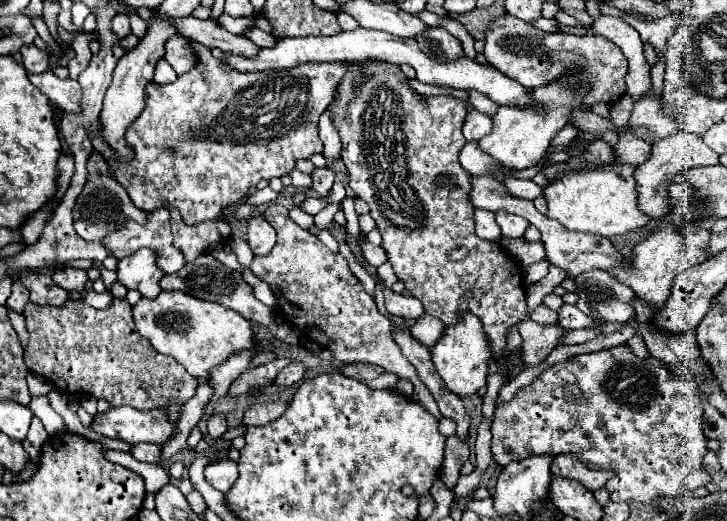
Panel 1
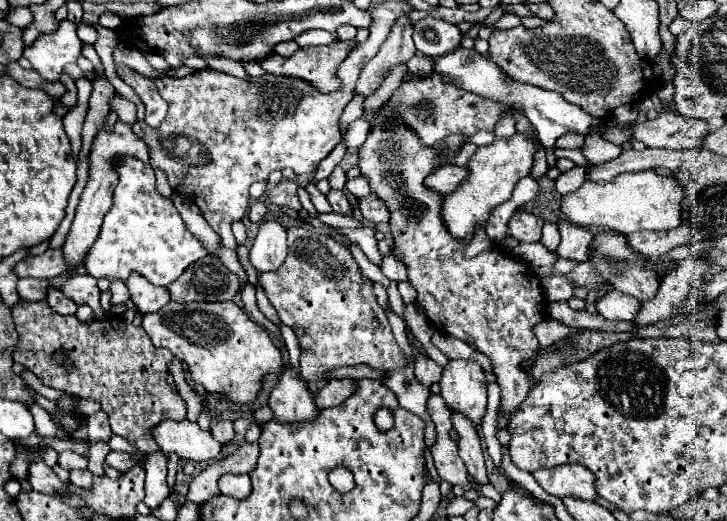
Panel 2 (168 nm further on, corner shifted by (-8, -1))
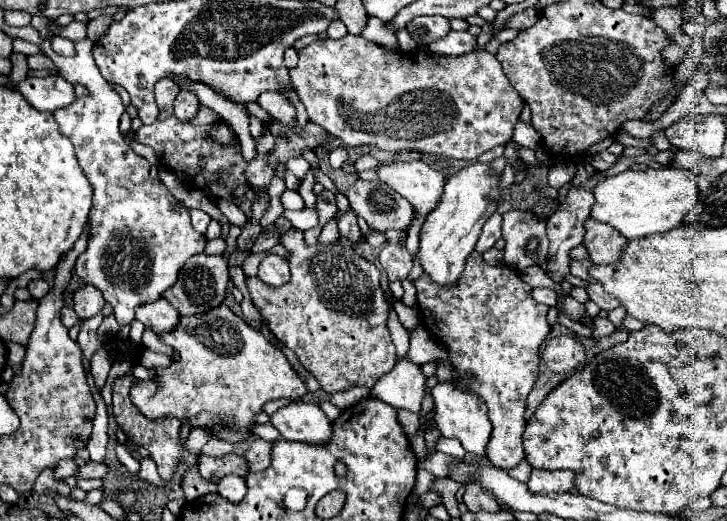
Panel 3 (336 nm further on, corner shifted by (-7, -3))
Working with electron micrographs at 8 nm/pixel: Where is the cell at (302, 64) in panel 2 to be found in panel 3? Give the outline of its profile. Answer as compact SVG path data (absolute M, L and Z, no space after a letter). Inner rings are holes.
M347 34L339 40L311 42L299 50L297 68L289 70L309 120L339 138L345 146L377 146L387 152L413 148L417 152L451 160L477 160L497 144L507 144L519 122L523 100L501 70L499 60L485 48L455 58L415 48L411 52L385 50L363 36Z

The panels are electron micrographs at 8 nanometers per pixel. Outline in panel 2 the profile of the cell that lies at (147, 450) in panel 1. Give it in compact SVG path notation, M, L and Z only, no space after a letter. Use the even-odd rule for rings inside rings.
M110 452L110 454L106 456L106 462L108 462L110 466L114 466L116 470L120 470L120 472L126 472L128 468L132 468L132 466L138 464L138 460L132 458L128 452Z

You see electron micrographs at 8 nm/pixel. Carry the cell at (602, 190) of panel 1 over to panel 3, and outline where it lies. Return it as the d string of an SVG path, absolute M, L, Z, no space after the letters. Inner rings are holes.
M647 168L641 172L625 170L597 184L597 192L593 192L595 204L591 208L591 216L599 222L611 224L627 240L645 234L661 234L679 226L695 206L695 200L699 196L695 188L695 174L679 168Z

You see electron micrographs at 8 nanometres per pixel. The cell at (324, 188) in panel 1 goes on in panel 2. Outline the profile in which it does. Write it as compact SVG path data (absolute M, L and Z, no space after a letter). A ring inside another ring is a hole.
M330 188L330 192L328 192L326 198L328 198L328 202L330 202L330 206L332 206L334 212L338 212L338 214L352 214L352 206L350 206L344 190Z

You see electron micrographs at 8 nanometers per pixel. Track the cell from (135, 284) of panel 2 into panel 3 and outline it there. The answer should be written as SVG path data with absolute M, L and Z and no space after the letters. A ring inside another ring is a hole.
M159 298L157 302L143 304L137 310L137 320L145 324L145 328L151 328L155 334L173 332L175 324L179 324L179 314L165 298Z

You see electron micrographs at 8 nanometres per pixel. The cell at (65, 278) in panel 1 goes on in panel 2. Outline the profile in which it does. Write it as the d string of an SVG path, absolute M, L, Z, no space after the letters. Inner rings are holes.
M72 272L66 282L60 288L68 298L72 298L76 304L88 304L94 310L96 318L104 318L106 312L100 306L100 290L96 286L96 278L90 274L78 274Z

